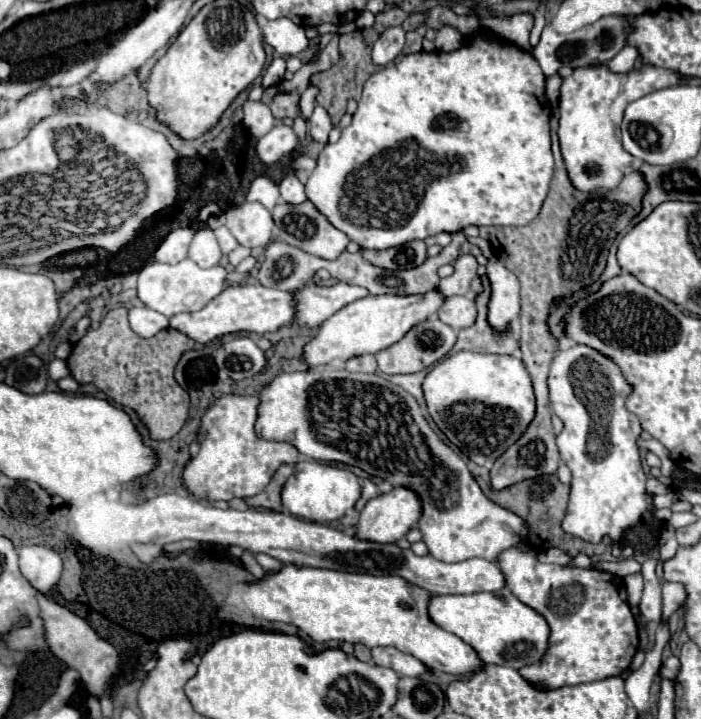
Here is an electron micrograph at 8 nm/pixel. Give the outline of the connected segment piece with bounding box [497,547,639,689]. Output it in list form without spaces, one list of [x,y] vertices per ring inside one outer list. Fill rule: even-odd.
[[[519,547],[501,551],[497,563],[501,571],[505,571],[507,587],[513,595],[535,611],[541,611],[551,625],[545,659],[539,665],[519,669],[527,681],[557,689],[563,685],[601,681],[629,669],[639,647],[639,631],[621,577],[597,569],[571,569],[541,563],[535,551],[523,551]]]

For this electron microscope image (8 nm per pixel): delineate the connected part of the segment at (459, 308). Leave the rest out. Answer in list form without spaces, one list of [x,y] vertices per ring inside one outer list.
[[[447,297],[439,309],[439,319],[455,331],[471,327],[477,319],[477,307],[471,297]]]

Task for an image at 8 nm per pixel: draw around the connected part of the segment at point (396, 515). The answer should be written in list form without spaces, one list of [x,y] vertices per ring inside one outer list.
[[[395,487],[391,493],[379,495],[371,499],[359,513],[359,521],[355,525],[355,537],[361,541],[371,541],[371,543],[395,543],[407,535],[407,531],[417,525],[421,517],[421,501],[413,491],[405,487]]]

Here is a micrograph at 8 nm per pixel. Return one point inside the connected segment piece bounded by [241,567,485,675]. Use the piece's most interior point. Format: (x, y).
(325, 604)

